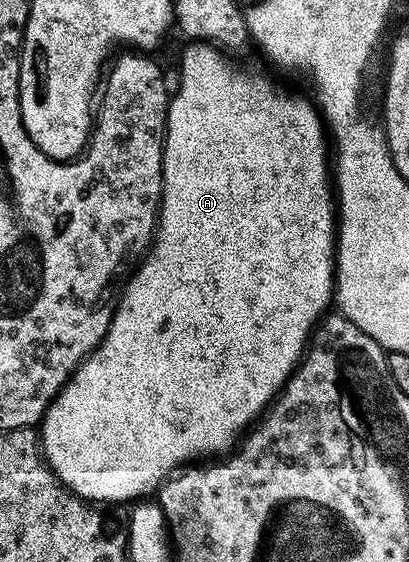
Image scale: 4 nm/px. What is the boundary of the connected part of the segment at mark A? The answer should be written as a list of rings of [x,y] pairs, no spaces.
[[[197,40],[181,54],[181,83],[177,90],[172,91],[169,100],[169,113],[165,120],[165,137],[163,149],[165,155],[161,161],[161,204],[157,216],[157,229],[153,241],[144,258],[132,271],[131,277],[124,283],[119,297],[113,307],[113,319],[103,336],[103,340],[94,350],[78,364],[76,372],[69,378],[69,382],[59,391],[53,403],[47,408],[44,418],[39,423],[39,437],[41,449],[50,470],[65,487],[74,494],[84,498],[86,502],[102,504],[101,502],[129,502],[144,499],[158,489],[166,478],[170,477],[178,468],[184,468],[198,460],[213,460],[218,456],[225,456],[238,445],[239,439],[256,423],[257,419],[273,405],[274,398],[281,393],[294,370],[301,365],[301,359],[305,357],[305,351],[309,345],[310,337],[323,315],[330,309],[335,298],[335,251],[337,249],[337,211],[335,209],[335,186],[331,181],[331,146],[327,141],[327,127],[314,103],[308,97],[300,98],[297,94],[280,94],[267,79],[261,74],[237,74],[237,70],[231,63],[225,62],[226,55],[218,47]]]

